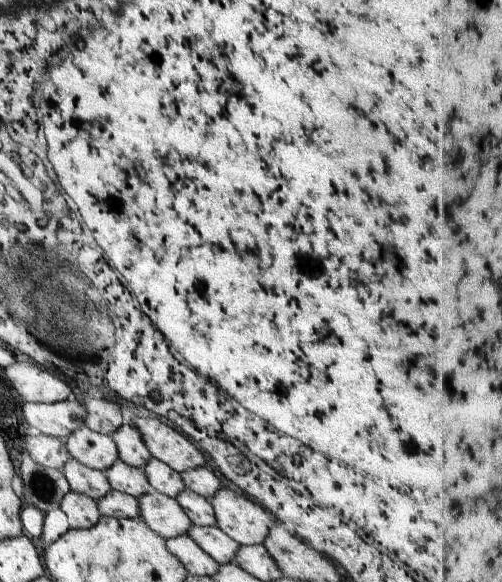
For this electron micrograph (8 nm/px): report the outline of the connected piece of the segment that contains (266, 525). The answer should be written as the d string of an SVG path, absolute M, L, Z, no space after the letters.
M222 487L211 499L217 527L239 545L262 545L270 529L277 524L275 518L262 505L238 489Z

